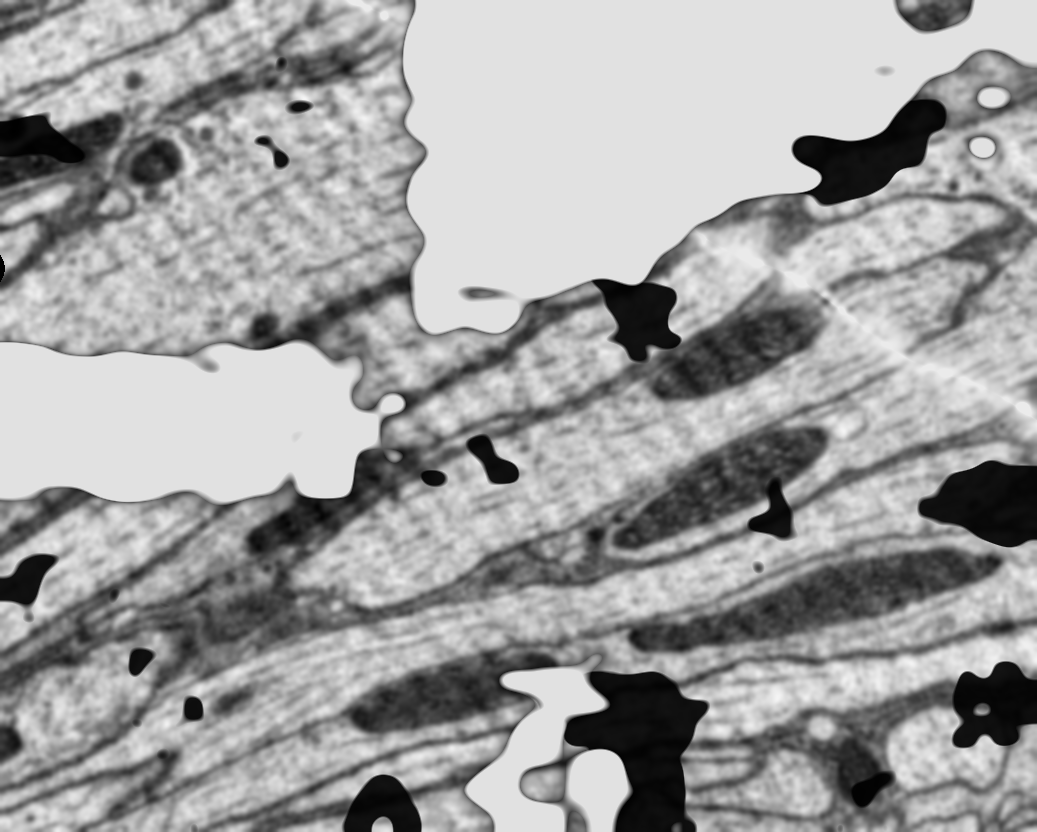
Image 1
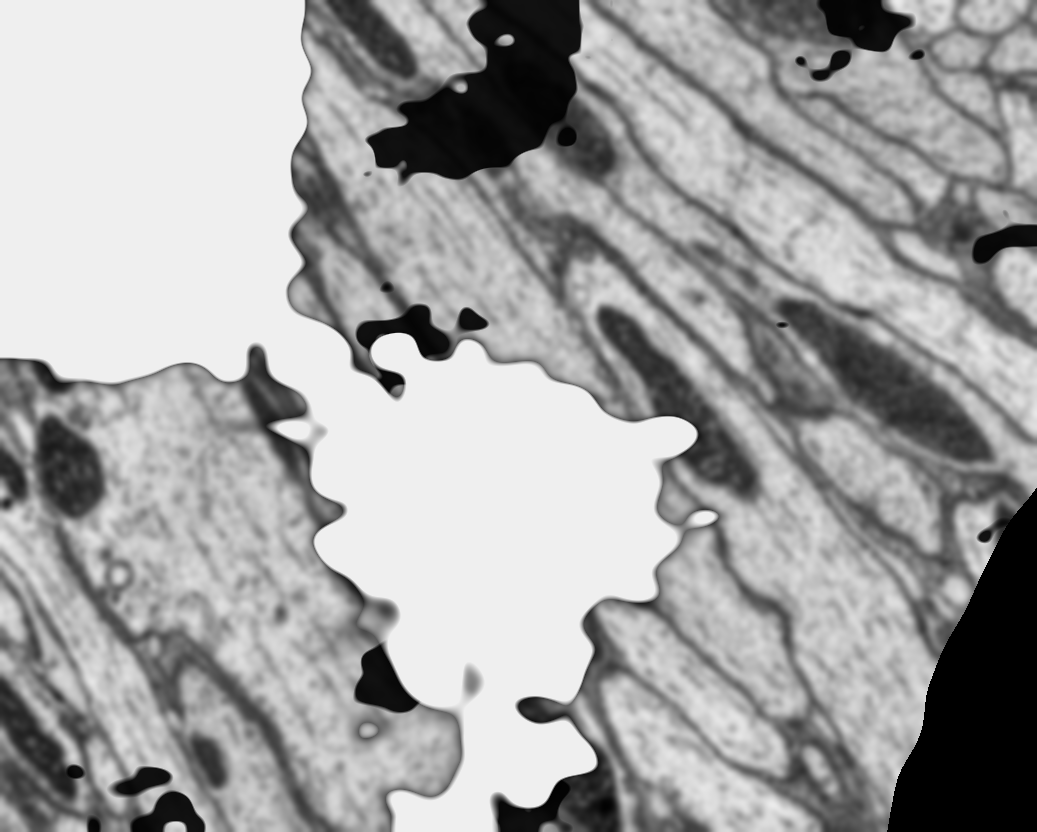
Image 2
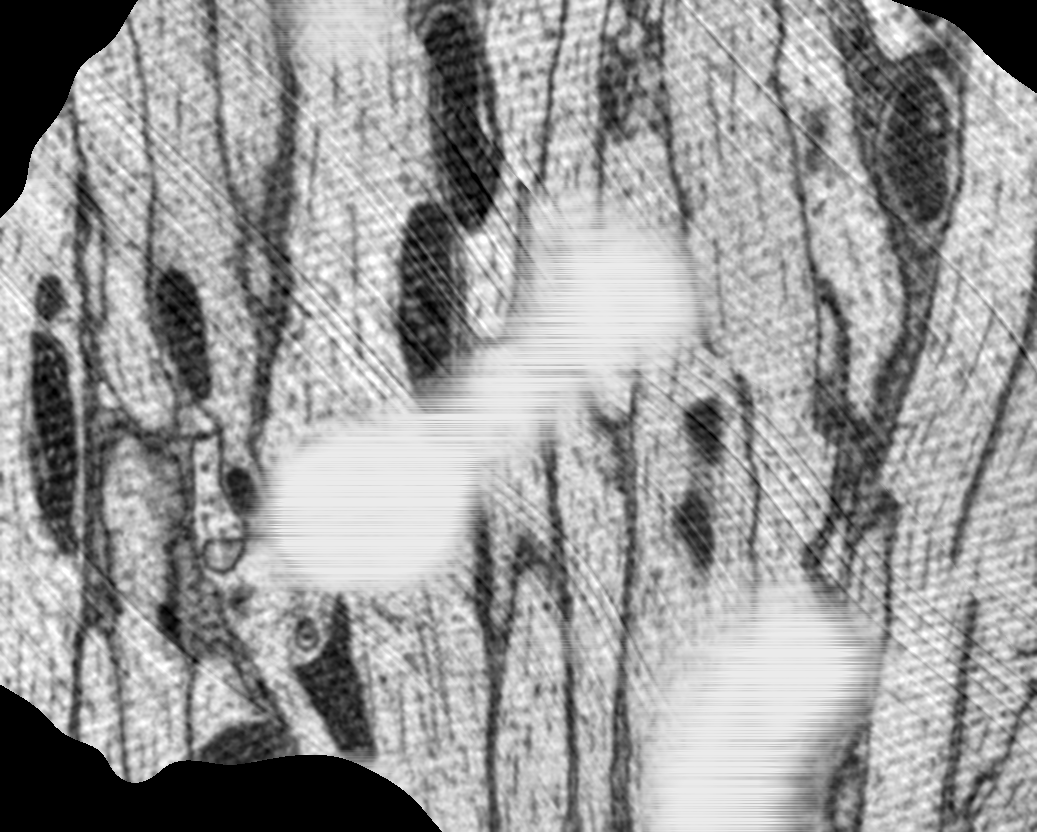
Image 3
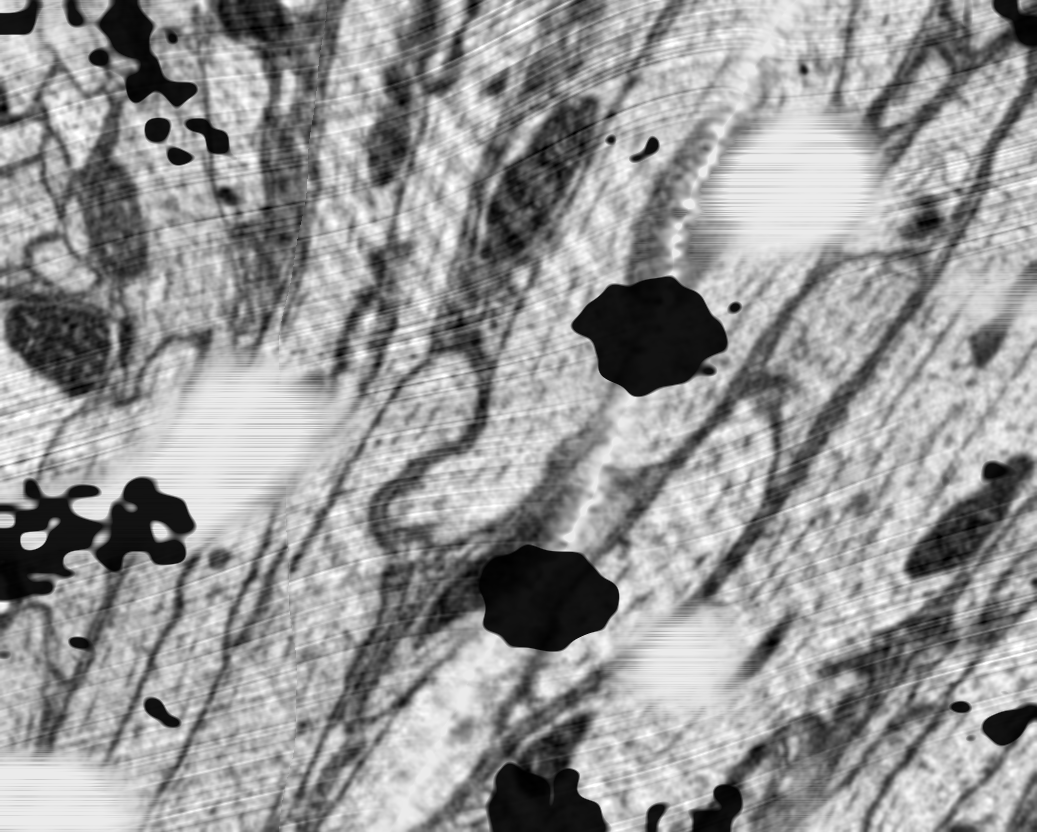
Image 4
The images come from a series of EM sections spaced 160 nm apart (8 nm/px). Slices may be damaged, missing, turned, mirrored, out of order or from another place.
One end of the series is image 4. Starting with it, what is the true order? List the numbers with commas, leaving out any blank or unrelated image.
4, 1, 2, 3

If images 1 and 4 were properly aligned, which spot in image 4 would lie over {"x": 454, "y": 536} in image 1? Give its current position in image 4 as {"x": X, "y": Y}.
{"x": 471, "y": 460}

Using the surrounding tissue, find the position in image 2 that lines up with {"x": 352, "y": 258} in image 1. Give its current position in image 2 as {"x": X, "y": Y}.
{"x": 277, "y": 468}

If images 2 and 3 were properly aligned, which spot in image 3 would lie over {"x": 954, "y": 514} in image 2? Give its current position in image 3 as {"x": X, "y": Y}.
{"x": 879, "y": 15}

